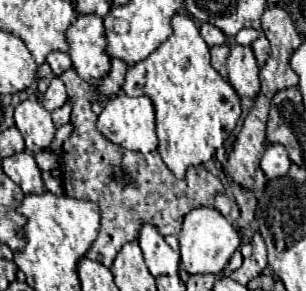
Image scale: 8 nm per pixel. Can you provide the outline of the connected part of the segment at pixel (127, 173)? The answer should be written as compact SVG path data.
M113 60L111 62L111 70L109 74L99 82L99 84L87 84L79 78L79 74L69 68L65 70L59 78L65 82L67 86L67 96L69 96L69 102L71 102L71 124L73 124L73 132L71 136L63 142L61 152L61 164L63 164L63 190L65 196L69 198L77 198L77 200L91 200L95 202L99 208L101 208L101 228L99 228L99 236L97 240L91 244L91 248L87 250L87 258L89 260L97 260L101 262L103 266L111 266L115 256L119 254L119 250L127 244L127 242L133 242L137 240L139 236L139 226L141 222L149 222L153 224L159 234L163 236L177 236L179 230L181 230L181 224L183 224L183 216L193 210L193 208L199 208L199 206L213 206L213 200L215 200L215 194L223 192L223 184L219 182L217 176L213 176L211 172L207 172L203 166L191 166L187 170L187 176L185 178L175 178L169 168L165 166L165 162L161 160L161 156L157 150L147 154L139 154L139 152L131 152L131 150L125 150L113 142L109 142L95 126L97 122L97 116L93 114L91 110L91 104L93 102L99 102L99 100L105 100L109 96L115 96L121 86L123 86L123 80L125 80L125 72L127 72L127 66L125 62L121 60Z

